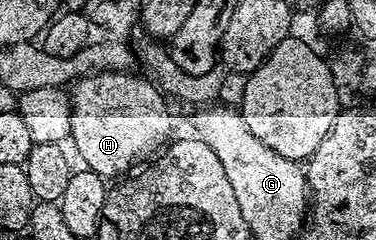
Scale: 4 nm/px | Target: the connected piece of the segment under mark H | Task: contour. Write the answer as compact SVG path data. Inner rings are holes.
M99 71L96 75L78 78L72 84L71 144L85 162L82 164L99 176L121 177L132 172L142 161L160 152L174 134L173 117L162 92L147 79L146 82L135 76L120 71Z

